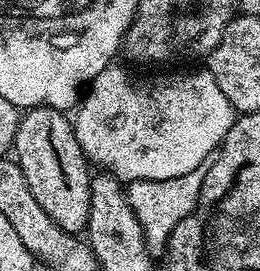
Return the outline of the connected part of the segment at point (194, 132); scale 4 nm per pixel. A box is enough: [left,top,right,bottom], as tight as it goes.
[73,67,235,182]

